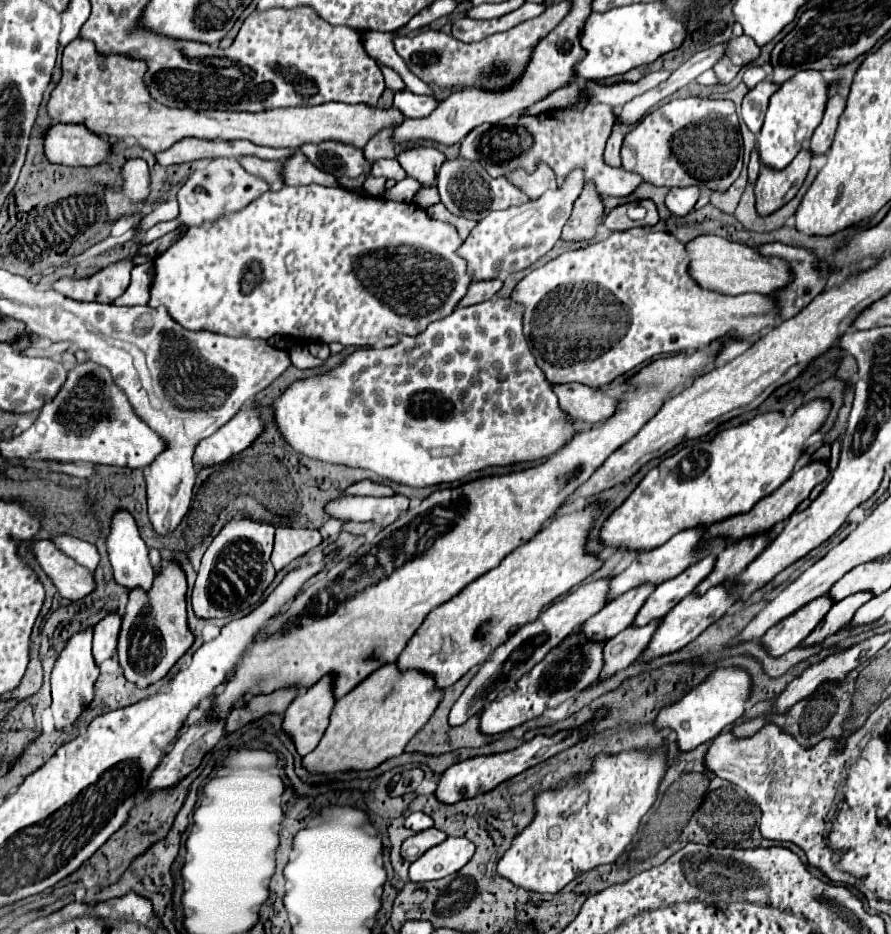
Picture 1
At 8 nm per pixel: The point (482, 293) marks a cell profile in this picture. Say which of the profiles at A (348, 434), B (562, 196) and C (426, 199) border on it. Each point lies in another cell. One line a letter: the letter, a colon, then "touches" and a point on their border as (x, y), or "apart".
A: touches (476, 303)
B: touches (488, 279)
C: apart

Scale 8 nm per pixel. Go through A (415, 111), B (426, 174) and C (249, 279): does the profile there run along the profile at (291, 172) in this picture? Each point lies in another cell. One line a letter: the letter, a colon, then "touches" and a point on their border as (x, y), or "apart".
A: apart
B: apart
C: touches (313, 183)

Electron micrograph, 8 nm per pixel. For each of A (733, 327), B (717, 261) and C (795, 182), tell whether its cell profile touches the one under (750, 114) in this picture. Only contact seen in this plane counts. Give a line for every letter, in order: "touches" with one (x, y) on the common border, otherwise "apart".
A: apart
B: apart
C: apart

